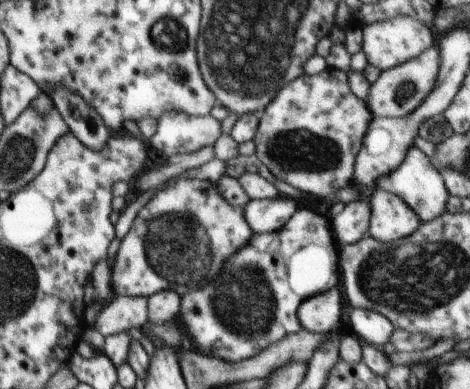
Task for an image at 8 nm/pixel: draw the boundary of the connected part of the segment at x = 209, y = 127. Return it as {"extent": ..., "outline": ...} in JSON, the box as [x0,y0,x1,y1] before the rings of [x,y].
{"extent":[148,111,221,156],"outline":[[[170,111],[158,119],[158,128],[148,145],[166,156],[188,154],[212,147],[221,134],[221,122],[211,115],[193,117]]]}

